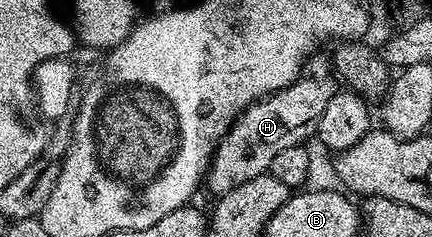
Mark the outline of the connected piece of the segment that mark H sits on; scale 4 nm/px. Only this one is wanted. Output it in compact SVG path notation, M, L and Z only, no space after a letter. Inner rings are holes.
M327 67L305 74L275 94L252 104L221 136L205 174L205 186L221 195L254 177L267 174L270 162L285 149L305 144L315 134L322 112L340 90L339 78Z

